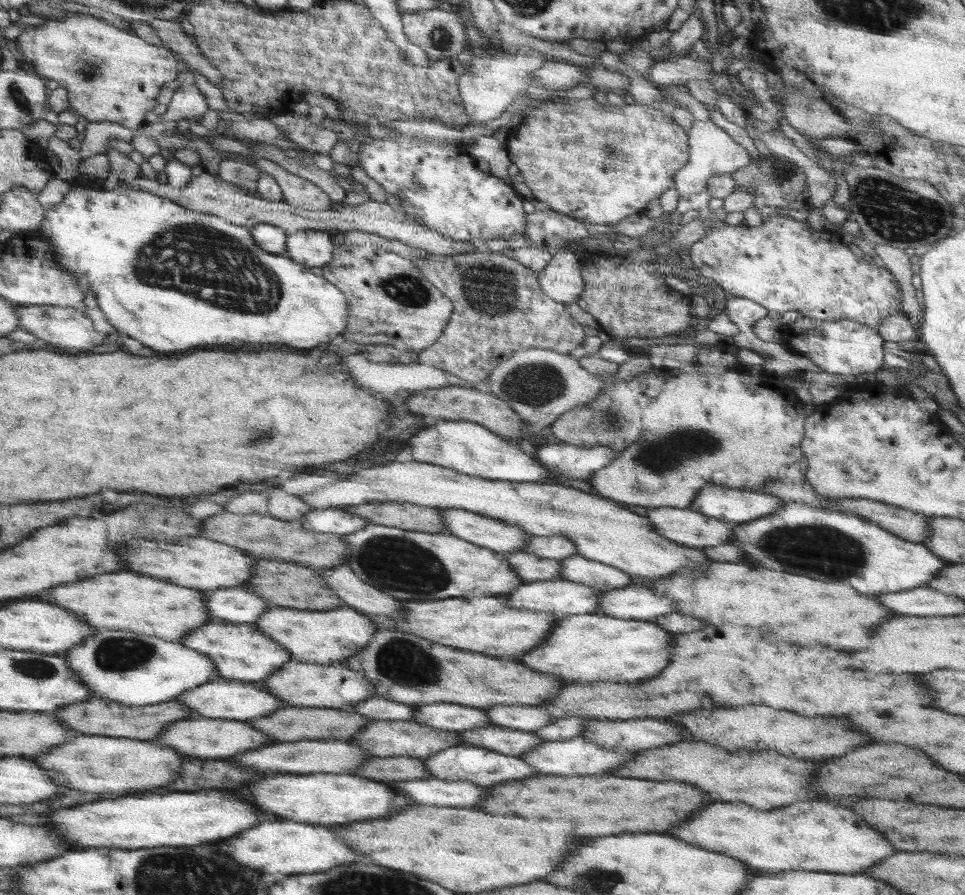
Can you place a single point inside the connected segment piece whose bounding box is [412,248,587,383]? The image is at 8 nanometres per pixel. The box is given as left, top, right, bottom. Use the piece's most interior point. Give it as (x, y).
(499, 308)

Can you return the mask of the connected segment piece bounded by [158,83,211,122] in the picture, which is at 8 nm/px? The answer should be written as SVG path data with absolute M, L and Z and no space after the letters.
M197 84L184 85L174 95L169 104L169 112L159 116L162 122L178 122L181 120L195 121L199 116L203 117L210 110L208 96Z

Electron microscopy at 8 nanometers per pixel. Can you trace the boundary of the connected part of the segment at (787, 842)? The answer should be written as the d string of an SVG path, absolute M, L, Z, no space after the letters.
M744 802L714 804L714 808L700 812L698 820L690 820L690 824L684 824L670 834L690 840L692 844L702 844L704 848L714 848L714 852L730 852L730 856L746 860L756 872L782 872L796 868L862 872L896 852L894 846L858 814L826 802L792 804L770 812L758 812Z

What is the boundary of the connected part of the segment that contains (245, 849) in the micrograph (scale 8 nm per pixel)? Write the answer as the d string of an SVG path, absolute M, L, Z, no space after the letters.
M262 820L256 824L258 828L248 828L246 832L234 834L228 842L222 844L224 852L230 852L238 862L250 866L264 866L260 870L270 874L310 874L324 872L336 866L346 866L358 862L356 852L346 846L330 826L314 826L314 824L298 824L292 820Z

